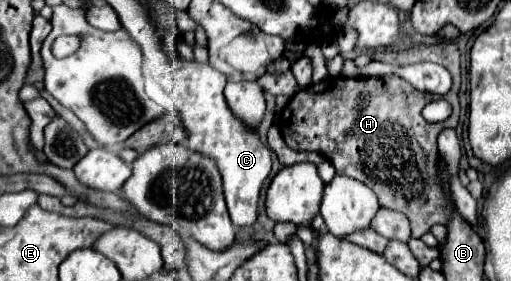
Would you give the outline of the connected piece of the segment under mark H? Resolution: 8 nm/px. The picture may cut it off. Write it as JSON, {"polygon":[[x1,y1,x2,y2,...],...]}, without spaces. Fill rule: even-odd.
{"polygon":[[439,42,439,44,417,44,405,50,379,50,371,54,373,60,393,66,405,66,405,64,417,64,417,62,435,62,445,66,453,76,453,86,447,94,435,96,429,92,415,90,407,80,401,76,389,74,389,76,369,76,369,78,345,78,345,76,327,76,319,84,309,84,301,88,297,94,291,96,289,104,279,116,279,130,283,140,293,150,315,150,323,154,339,174,351,176,355,180,361,180,363,184,371,186,371,190,377,194,379,204,397,212,403,212,411,222,411,236,421,238,425,232,431,230,433,224,447,224,447,198,435,184,435,156,437,156,437,134,447,126,455,128,459,122,459,50,455,42],[443,98,451,104,453,114,445,122,427,122,421,114,425,104,431,100]]}

